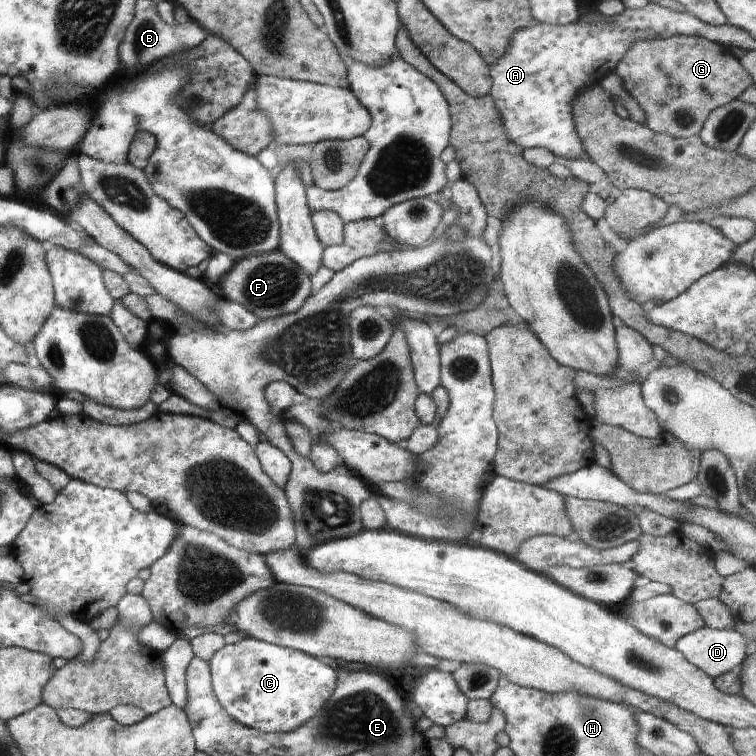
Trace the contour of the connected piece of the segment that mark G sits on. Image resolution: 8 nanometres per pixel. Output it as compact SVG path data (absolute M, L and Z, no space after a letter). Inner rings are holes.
M676 35L658 40L636 40L615 73L622 86L646 114L645 126L656 134L692 138L702 130L708 114L734 101L754 85L731 49L697 36Z

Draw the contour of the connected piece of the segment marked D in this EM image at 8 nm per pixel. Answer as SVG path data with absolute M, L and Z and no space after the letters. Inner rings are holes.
M703 626L682 636L675 645L675 650L678 650L687 662L702 670L712 680L718 676L738 671L751 648L751 643L733 627L710 629Z

